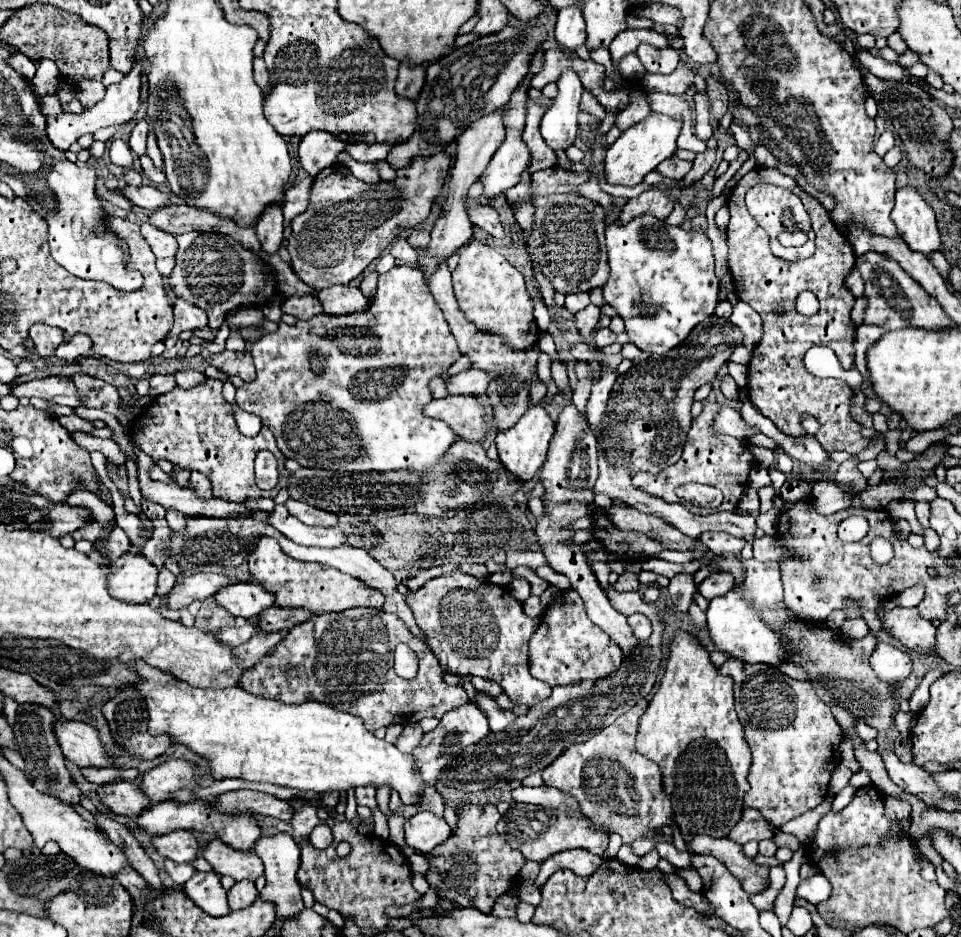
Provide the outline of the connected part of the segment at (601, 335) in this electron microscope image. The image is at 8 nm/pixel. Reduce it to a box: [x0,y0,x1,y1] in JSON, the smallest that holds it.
[596,328,616,348]

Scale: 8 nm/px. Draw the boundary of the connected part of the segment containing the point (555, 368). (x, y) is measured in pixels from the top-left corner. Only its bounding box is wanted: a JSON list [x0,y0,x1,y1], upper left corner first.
[552,360,570,394]

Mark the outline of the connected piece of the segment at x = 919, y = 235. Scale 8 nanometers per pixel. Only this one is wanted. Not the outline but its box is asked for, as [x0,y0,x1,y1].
[892,188,942,254]

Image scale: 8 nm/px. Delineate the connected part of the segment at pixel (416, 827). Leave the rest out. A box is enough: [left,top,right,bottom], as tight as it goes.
[404,810,452,854]

